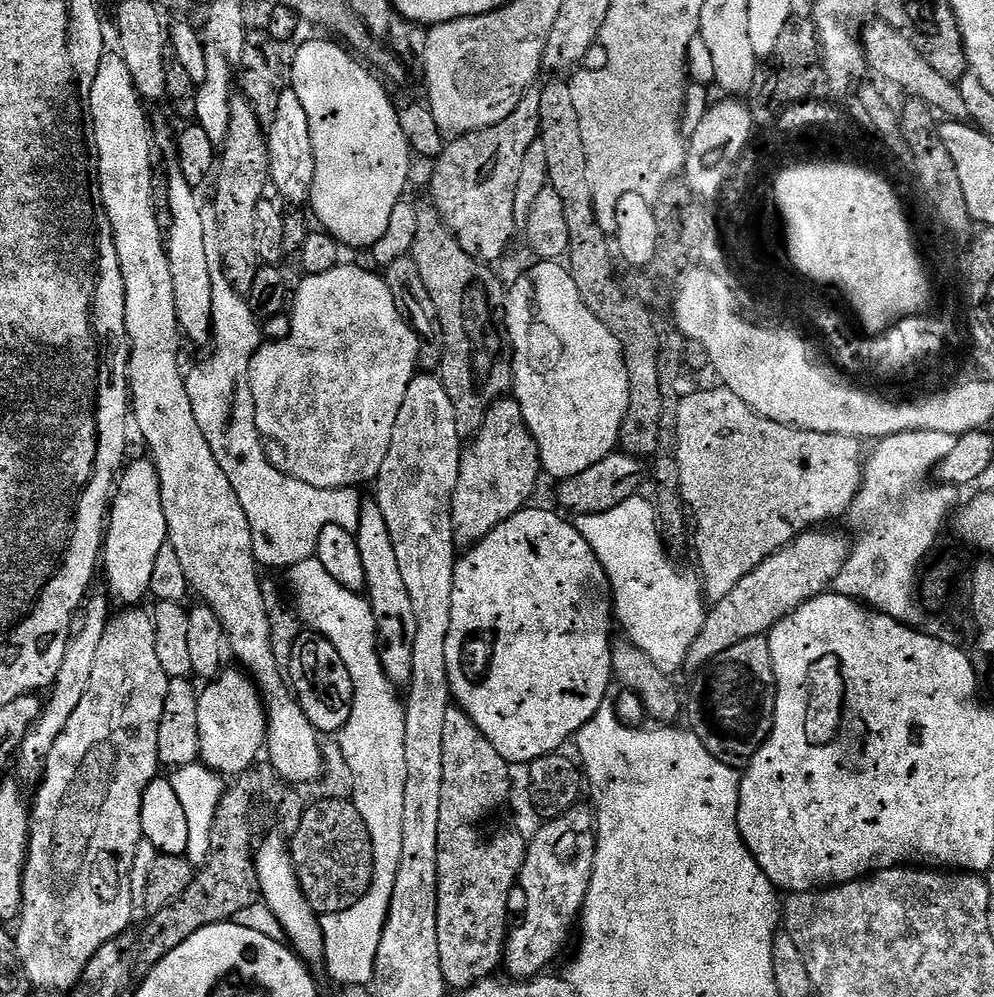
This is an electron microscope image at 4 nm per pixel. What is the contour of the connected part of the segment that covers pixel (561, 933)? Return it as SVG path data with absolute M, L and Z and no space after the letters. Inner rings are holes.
M577 806L563 812L554 819L541 823L540 829L527 841L528 853L520 871L519 891L524 891L524 917L520 925L509 931L504 946L502 968L513 981L530 980L539 976L556 960L556 955L564 948L568 935L573 935L584 910L584 903L590 890L590 878L596 857L596 817L591 807Z

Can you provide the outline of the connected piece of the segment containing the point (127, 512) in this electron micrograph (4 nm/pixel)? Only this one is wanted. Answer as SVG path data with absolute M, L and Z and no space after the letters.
M151 459L136 460L128 469L125 467L118 476L118 487L110 500L110 513L106 518L106 531L102 545L102 576L108 579L106 592L120 606L136 606L143 596L149 595L150 574L154 574L154 562L158 562L158 550L168 543L166 514L162 510L160 479Z

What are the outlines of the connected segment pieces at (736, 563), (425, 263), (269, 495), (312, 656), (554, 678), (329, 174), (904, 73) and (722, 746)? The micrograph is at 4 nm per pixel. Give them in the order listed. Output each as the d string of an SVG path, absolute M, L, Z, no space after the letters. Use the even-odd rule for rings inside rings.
M715 387L682 397L676 408L675 473L680 497L694 521L694 548L696 544L702 592L712 602L726 598L746 574L785 548L795 536L801 536L843 512L845 515L851 509L862 479L862 444L857 437L807 432L766 420L750 411L746 402L729 388Z
M431 202L415 205L417 212L417 233L410 253L414 266L418 266L418 274L422 274L422 283L430 294L430 302L434 302L434 310L438 314L442 351L438 375L446 394L450 394L450 402L454 402L456 425L461 438L471 438L482 426L490 406L495 400L505 399L513 391L512 386L512 350L504 326L504 302L506 284L503 284L487 263L476 260L462 246L458 246L458 238L446 226L446 222L438 214Z
M215 243L206 246L206 262L210 262L210 286L212 287L212 334L210 349L212 357L204 360L191 373L187 373L184 385L190 398L190 406L194 408L194 418L198 418L198 426L202 426L202 434L206 434L206 442L210 442L210 450L214 450L214 458L218 466L222 466L222 474L230 478L230 486L234 486L234 494L238 494L238 502L246 512L246 522L250 524L252 535L252 553L257 565L264 568L281 568L287 570L298 562L306 562L316 555L316 543L326 526L342 526L342 530L353 534L358 530L358 514L360 513L361 493L356 488L319 488L310 486L287 471L275 468L264 453L265 445L258 426L254 398L250 394L250 362L260 349L261 325L250 310L247 299L240 296L222 274L218 250Z
M311 630L303 631L302 634L294 644L288 669L293 693L318 732L339 733L349 720L352 709L353 684L349 671L339 657L338 650L328 639Z
M526 506L520 512L516 512L506 522L492 529L486 538L482 538L467 549L468 552L459 557L454 570L454 590L452 591L452 605L450 606L450 634L446 638L446 670L450 678L452 695L455 703L464 709L464 712L486 734L490 746L502 754L513 765L521 764L527 766L533 760L543 756L551 756L559 753L564 743L571 741L580 728L598 714L598 706L602 706L609 699L608 687L613 687L614 677L612 674L612 646L614 635L612 636L612 624L614 628L614 605L611 601L612 587L608 584L606 570L602 570L602 562L590 550L590 542L578 534L575 523L571 519L565 518L559 511L547 512L544 508L532 508ZM467 660L472 660L476 668L488 660L488 665L484 668L484 681L481 684L472 684L472 668L464 664Z
M328 40L306 41L297 50L292 68L290 64L290 88L298 94L306 110L306 122L310 122L310 142L314 146L311 215L314 220L316 215L320 223L317 225L329 232L345 249L368 250L386 232L395 204L405 199L404 187L408 184L408 171L412 168L414 153L402 134L393 97L388 97L384 89L385 81L371 67L361 63L347 47Z
M877 19L873 28L862 32L862 43L864 46L864 63L876 76L881 76L888 84L901 88L905 97L920 100L927 104L932 112L949 120L968 120L966 105L962 102L962 94L959 93L957 85L951 80L942 78L926 58L916 49L915 43L909 40L903 32L894 30L886 21Z
M767 635L746 638L746 642L738 642L738 646L730 646L722 654L718 654L699 673L700 681L696 684L696 693L692 701L686 704L686 720L690 723L690 730L726 766L743 770L748 767L748 761L756 751L766 742L772 729L774 714L776 713L776 679L774 666L770 658L770 646Z

